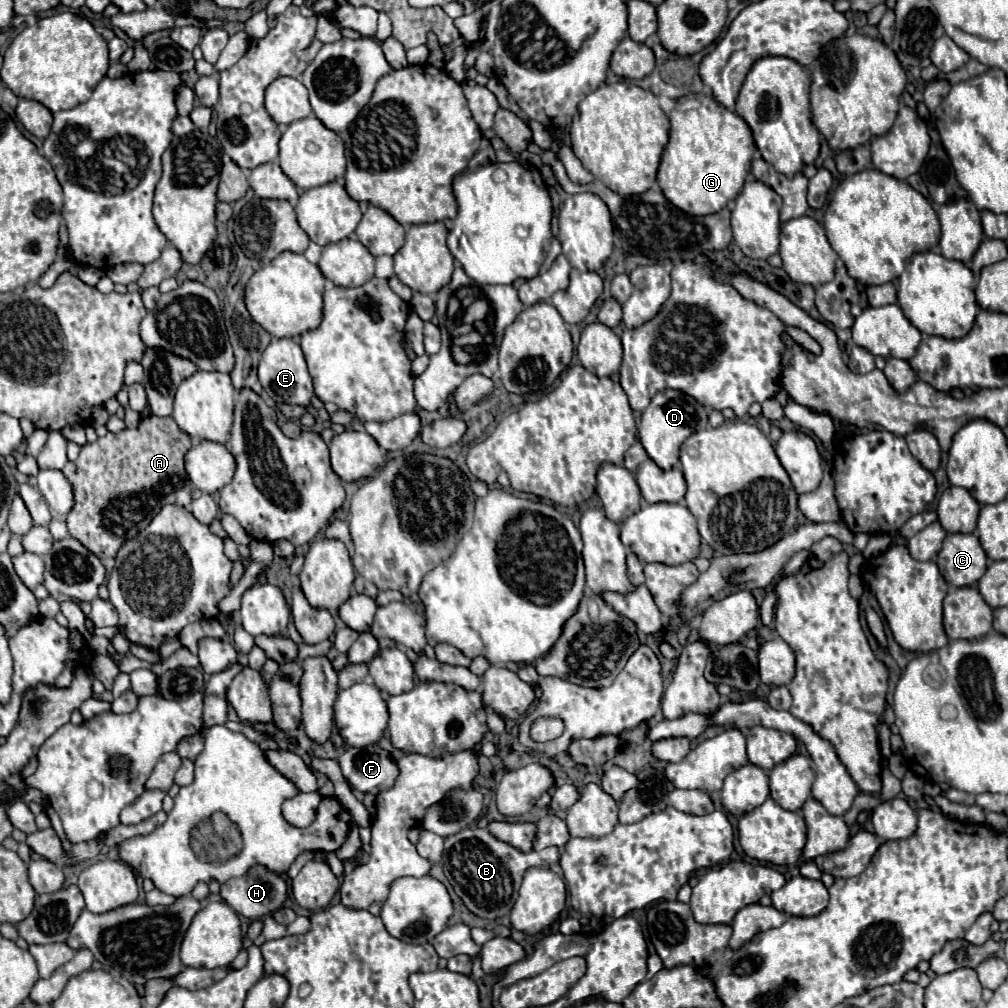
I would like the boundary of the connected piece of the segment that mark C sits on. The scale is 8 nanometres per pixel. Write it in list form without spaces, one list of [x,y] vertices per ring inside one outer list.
[[[948,534],[938,552],[938,568],[952,586],[972,586],[986,572],[986,554],[976,534]]]

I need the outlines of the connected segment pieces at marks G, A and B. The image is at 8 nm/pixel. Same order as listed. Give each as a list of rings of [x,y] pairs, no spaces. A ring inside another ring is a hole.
[[[692,94],[678,100],[678,108],[670,112],[670,140],[664,148],[658,168],[658,184],[664,196],[682,212],[690,216],[706,216],[720,212],[742,190],[744,178],[750,172],[754,152],[754,138],[748,124],[734,112],[716,104],[712,96]]]
[[[146,416],[142,418],[138,428],[124,428],[116,434],[106,434],[104,438],[98,438],[94,444],[86,444],[80,450],[80,456],[76,462],[66,462],[62,468],[66,480],[74,488],[74,508],[68,512],[68,530],[70,536],[82,542],[92,554],[96,554],[100,560],[114,558],[118,548],[134,538],[140,530],[144,530],[150,520],[160,512],[166,504],[176,506],[188,506],[190,504],[190,480],[184,470],[184,454],[190,450],[190,438],[178,430],[176,422],[160,416]]]
[[[466,828],[460,830],[458,834],[448,836],[442,858],[444,874],[452,884],[454,892],[462,898],[462,902],[472,914],[484,920],[496,920],[508,916],[512,904],[516,902],[524,872],[532,866],[550,868],[554,862],[558,862],[558,848],[554,846],[524,854],[514,846],[496,840],[496,836],[492,836],[484,828]]]

